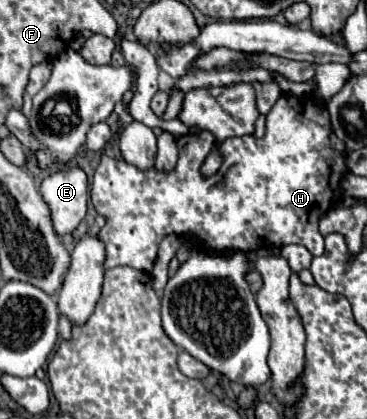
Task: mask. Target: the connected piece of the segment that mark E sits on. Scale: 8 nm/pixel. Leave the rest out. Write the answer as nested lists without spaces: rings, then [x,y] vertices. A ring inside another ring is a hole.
[[[62,169],[44,177],[38,187],[44,203],[50,207],[50,219],[56,235],[72,233],[86,215],[88,177],[82,169]]]

